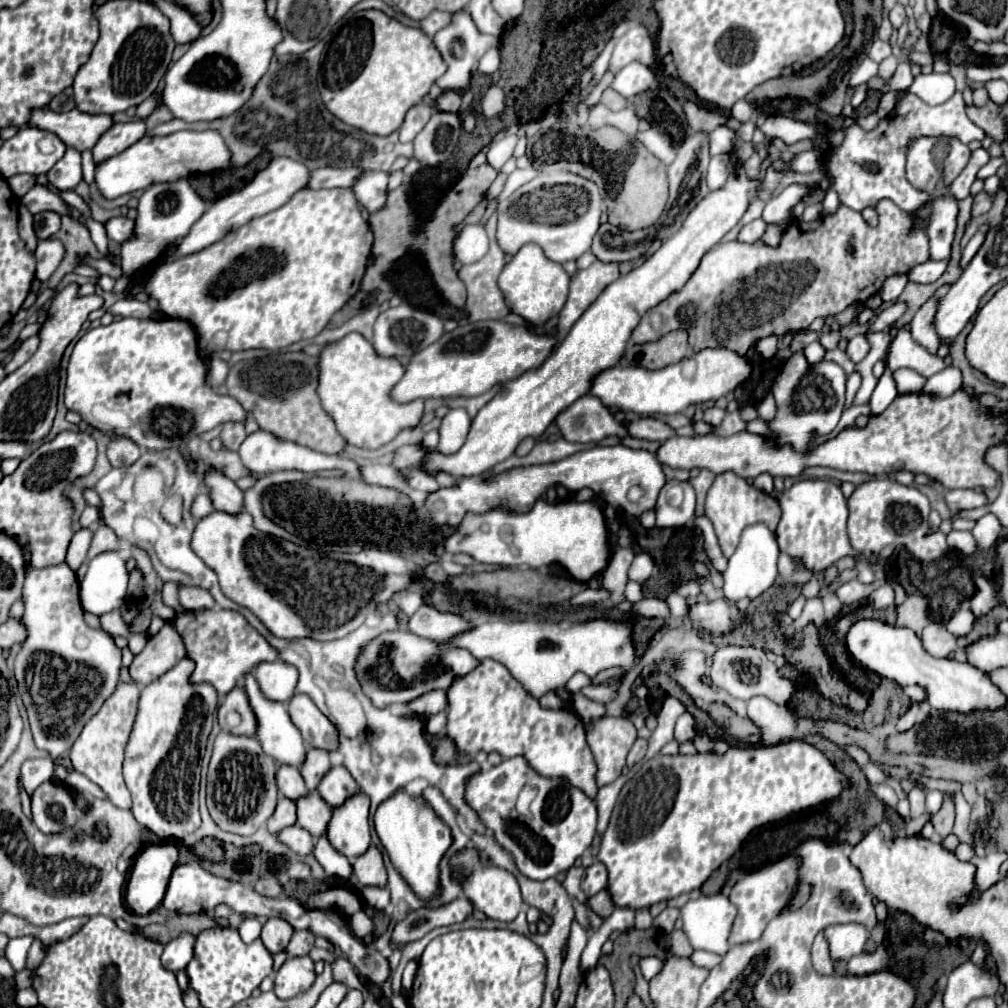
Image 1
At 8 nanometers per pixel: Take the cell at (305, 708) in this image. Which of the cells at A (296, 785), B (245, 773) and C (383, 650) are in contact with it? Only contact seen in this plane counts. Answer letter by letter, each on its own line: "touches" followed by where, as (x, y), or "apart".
A: apart
B: apart
C: apart

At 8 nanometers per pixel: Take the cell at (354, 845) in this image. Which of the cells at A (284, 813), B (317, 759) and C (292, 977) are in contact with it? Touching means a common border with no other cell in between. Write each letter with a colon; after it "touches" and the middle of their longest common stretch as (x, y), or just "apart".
A: apart
B: apart
C: apart

